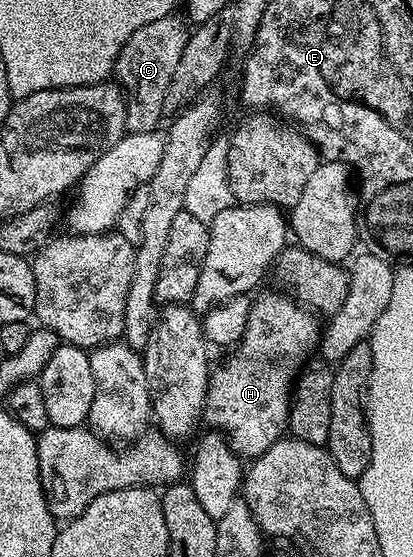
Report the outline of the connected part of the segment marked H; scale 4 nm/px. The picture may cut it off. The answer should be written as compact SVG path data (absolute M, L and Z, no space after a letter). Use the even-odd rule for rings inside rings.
M277 290L278 292L266 292L259 300L255 299L250 306L248 314L248 326L244 330L241 343L237 345L229 353L231 355L223 362L222 365L215 367L210 374L210 382L206 387L206 401L204 403L204 420L210 423L211 429L217 430L230 441L232 450L237 456L245 458L247 461L254 460L260 454L264 454L269 448L275 444L277 440L283 439L284 433L287 431L290 422L290 401L292 399L292 385L295 383L296 377L299 375L300 367L298 366L305 360L306 355L310 351L317 349L320 344L320 323L319 317L311 312L308 308L303 308L297 300L291 298L285 291Z

